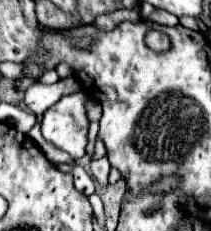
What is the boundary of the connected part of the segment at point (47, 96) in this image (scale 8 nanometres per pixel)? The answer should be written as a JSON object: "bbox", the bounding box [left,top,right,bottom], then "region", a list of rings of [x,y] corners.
{"bbox":[24,75,80,115],"region":[[[70,75],[66,79],[60,79],[58,83],[54,85],[42,85],[42,83],[30,83],[26,93],[24,93],[24,103],[26,107],[40,115],[44,113],[52,103],[56,103],[62,95],[68,95],[72,91],[78,91],[80,89],[80,83]]]}

